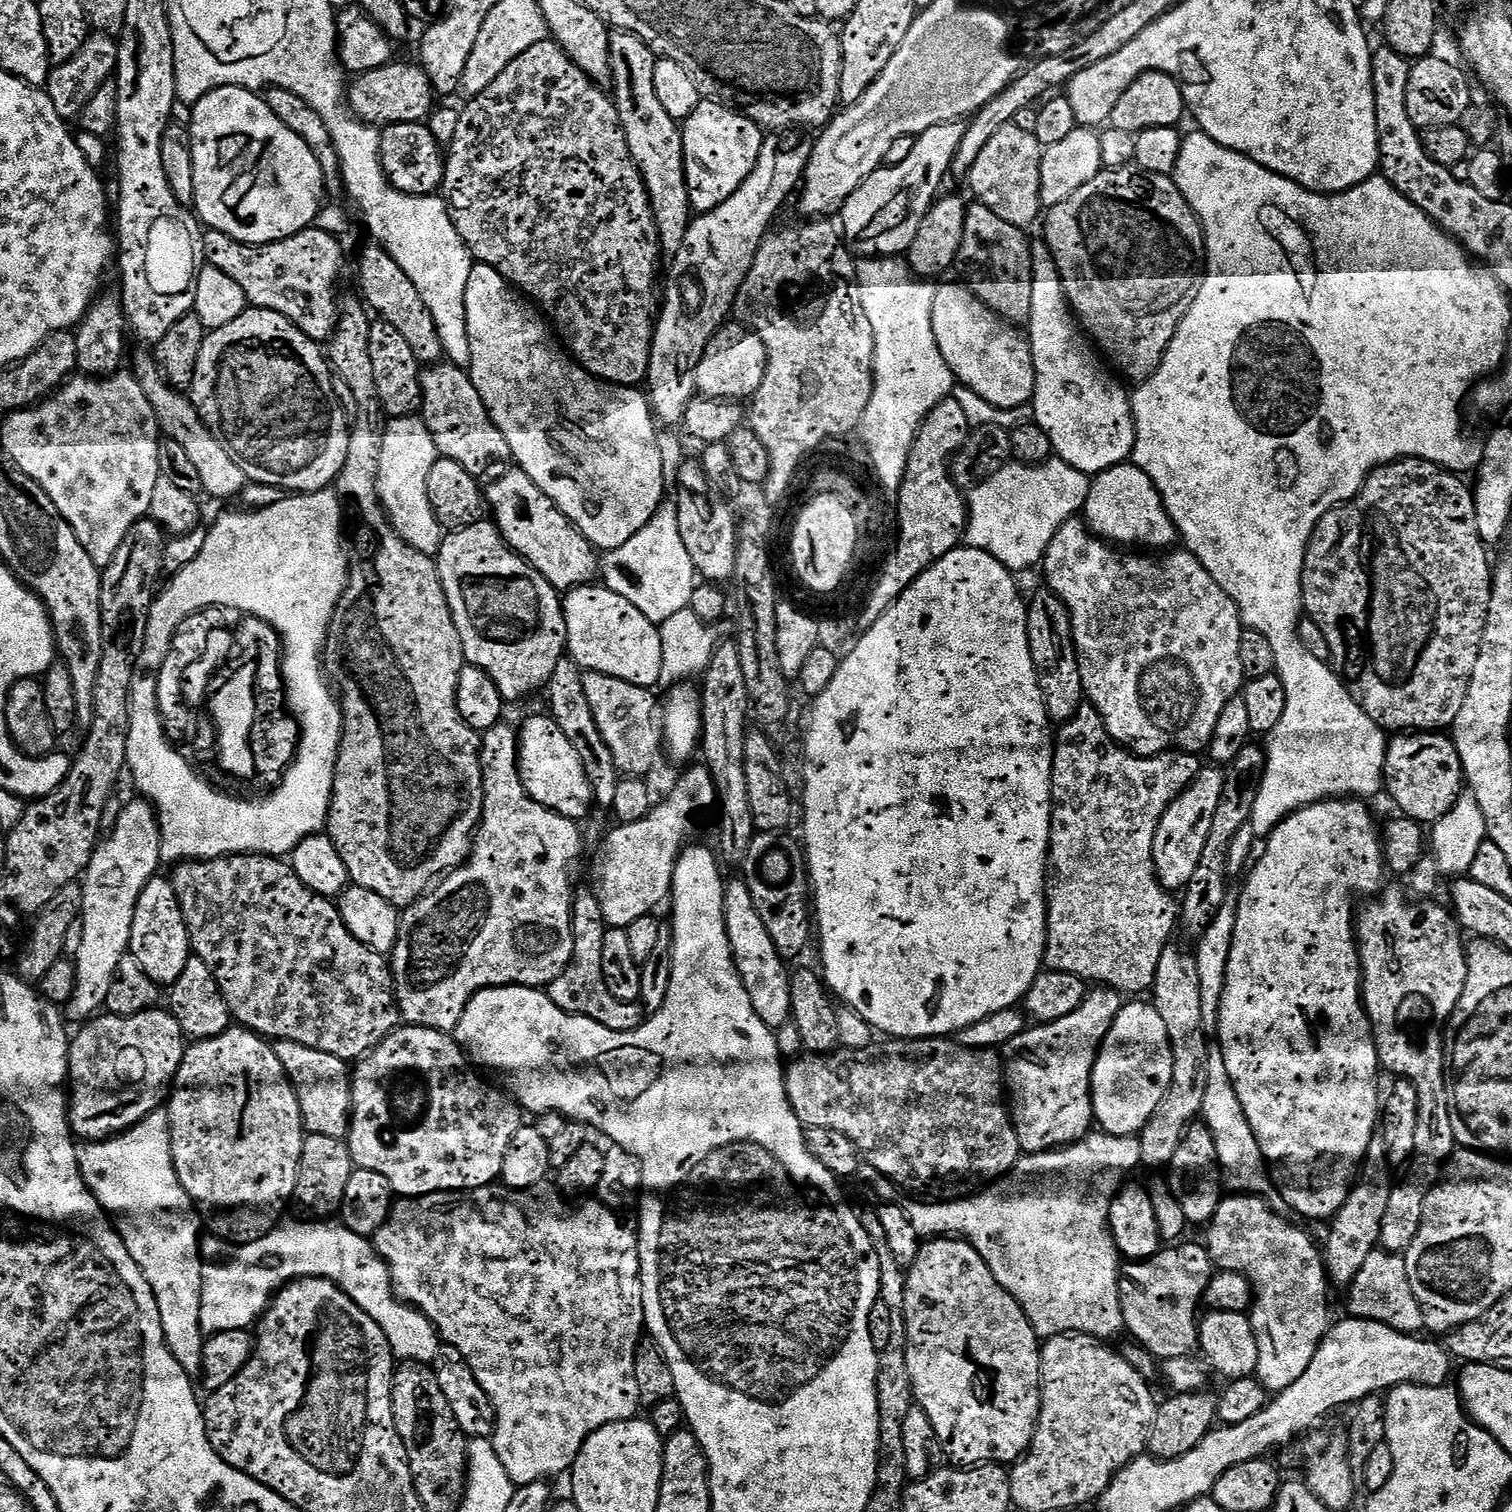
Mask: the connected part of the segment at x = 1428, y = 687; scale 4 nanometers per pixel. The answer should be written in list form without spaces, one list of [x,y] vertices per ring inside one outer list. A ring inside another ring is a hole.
[[[1405,458],[1393,460],[1391,464],[1381,464],[1369,474],[1353,500],[1330,509],[1316,523],[1304,555],[1304,573],[1300,585],[1304,591],[1304,612],[1307,619],[1309,616],[1316,623],[1317,630],[1328,641],[1334,641],[1330,650],[1330,664],[1347,686],[1354,702],[1358,702],[1358,706],[1366,710],[1375,724],[1392,734],[1403,734],[1409,730],[1444,730],[1451,726],[1458,718],[1458,710],[1462,710],[1462,702],[1466,702],[1466,690],[1478,662],[1490,610],[1494,564],[1488,561],[1489,549],[1476,529],[1476,499],[1473,489],[1469,485],[1467,488],[1460,479],[1457,473],[1431,464],[1428,460]]]

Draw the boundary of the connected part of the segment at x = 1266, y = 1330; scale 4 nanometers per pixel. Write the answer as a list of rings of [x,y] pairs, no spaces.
[[[1225,1195],[1218,1210],[1203,1229],[1202,1243],[1208,1250],[1213,1265],[1221,1272],[1237,1272],[1248,1279],[1252,1286],[1253,1302],[1250,1309],[1252,1329],[1258,1342],[1260,1361],[1256,1367],[1255,1379],[1259,1380],[1269,1393],[1275,1394],[1294,1386],[1306,1366],[1314,1358],[1318,1346],[1324,1340],[1324,1333],[1330,1327],[1328,1320],[1328,1288],[1330,1281],[1324,1270],[1321,1249],[1300,1228],[1283,1220],[1263,1195]]]

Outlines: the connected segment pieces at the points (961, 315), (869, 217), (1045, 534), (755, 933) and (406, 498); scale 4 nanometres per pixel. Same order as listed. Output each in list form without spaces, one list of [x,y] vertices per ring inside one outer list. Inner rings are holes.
[[[941,283],[937,287],[932,325],[942,358],[946,358],[953,377],[959,383],[961,380],[967,391],[1002,409],[1023,409],[1031,401],[1036,375],[1027,335],[986,307],[967,284]]]
[[[947,124],[930,126],[911,141],[905,157],[892,165],[881,166],[873,176],[864,180],[862,186],[858,186],[858,190],[854,190],[854,194],[850,194],[842,209],[842,236],[857,257],[899,257],[912,245],[922,218],[941,191],[940,182],[952,166],[950,153],[954,148],[954,136],[952,140],[948,131]]]
[[[1049,458],[1043,464],[1009,462],[997,468],[987,480],[971,485],[967,493],[967,547],[989,552],[1013,574],[1021,574],[1020,572],[1034,567],[1035,564],[1037,567],[1043,561],[1054,534],[1067,520],[1073,519],[1083,509],[1088,497],[1089,483],[1089,473],[1074,470],[1074,466],[1059,458]]]
[[[742,878],[727,881],[724,889],[724,921],[726,934],[730,938],[732,957],[746,986],[746,994],[750,994],[754,1014],[758,1014],[758,1018],[762,1018],[762,1022],[766,1022],[766,1026],[773,1030],[789,1023],[792,1020],[792,977],[790,969],[788,970],[789,965],[778,954],[774,938],[770,938],[766,926],[762,924],[762,918],[758,916],[758,910],[754,906],[754,898],[750,898],[748,884]]]
[[[400,418],[393,424],[396,425],[393,426],[392,433],[389,431],[386,436],[386,448],[390,453],[386,460],[386,480],[388,476],[386,512],[401,540],[419,552],[435,554],[440,551],[442,525],[430,506],[426,478],[430,478],[430,470],[438,459],[436,443],[423,419]]]

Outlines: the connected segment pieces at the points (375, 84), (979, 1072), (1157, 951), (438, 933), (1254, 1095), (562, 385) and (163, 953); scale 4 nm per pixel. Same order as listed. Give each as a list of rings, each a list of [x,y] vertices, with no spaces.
[[[393,62],[378,70],[359,73],[356,80],[347,85],[346,104],[351,115],[369,126],[389,124],[414,124],[427,121],[432,108],[434,89],[423,68],[412,64]]]
[[[884,1038],[881,1041],[881,1044],[876,1042],[871,1047],[864,1049],[836,1050],[825,1055],[804,1054],[793,1059],[787,1065],[784,1073],[786,1094],[794,1114],[805,1129],[822,1126],[822,1130],[838,1130],[838,1134],[846,1134],[846,1138],[850,1138],[850,1142],[854,1142],[856,1151],[860,1153],[867,1164],[874,1166],[874,1170],[878,1170],[901,1189],[909,1188],[912,1194],[929,1192],[932,1195],[929,1197],[932,1198],[960,1198],[969,1190],[975,1189],[985,1182],[992,1182],[997,1178],[1009,1175],[1022,1153],[1016,1128],[1012,1125],[1010,1108],[1006,1103],[1006,1081],[1001,1053],[994,1048],[967,1048],[956,1043],[952,1038],[925,1038],[922,1040]]]
[[[1085,702],[1081,704],[1080,708],[1074,714],[1074,718],[1070,718],[1064,725],[1055,733],[1054,736],[1054,751],[1052,754],[1052,829],[1050,830],[1050,842],[1048,843],[1048,858],[1050,861],[1050,883],[1046,888],[1046,899],[1048,901],[1048,946],[1044,949],[1044,964],[1053,972],[1065,972],[1066,974],[1074,974],[1078,978],[1082,978],[1089,985],[1103,986],[1113,989],[1121,994],[1127,992],[1144,992],[1147,993],[1152,987],[1154,978],[1156,977],[1156,970],[1158,968],[1158,958],[1162,958],[1164,949],[1169,947],[1172,936],[1172,931],[1177,931],[1178,928],[1178,900],[1173,893],[1169,892],[1167,888],[1160,885],[1160,879],[1156,877],[1156,867],[1152,861],[1152,843],[1154,842],[1154,834],[1158,822],[1162,818],[1162,814],[1168,809],[1169,804],[1176,799],[1178,790],[1185,787],[1186,782],[1192,781],[1196,775],[1199,774],[1202,767],[1201,761],[1196,761],[1197,757],[1191,752],[1183,750],[1169,750],[1160,753],[1159,756],[1137,756],[1134,752],[1129,752],[1127,748],[1119,745],[1113,740],[1112,736],[1106,730],[1103,718],[1098,714],[1098,710],[1092,707],[1091,704]]]
[[[507,722],[495,724],[483,733],[480,746],[480,766],[484,769],[484,811],[480,814],[480,823],[474,833],[472,852],[460,867],[451,869],[439,883],[429,887],[423,896],[413,900],[400,912],[400,934],[396,939],[396,947],[390,953],[396,1007],[399,1008],[401,1017],[408,1024],[417,1024],[423,1028],[433,1028],[449,1034],[455,1033],[458,1022],[474,993],[482,988],[506,988],[509,986],[543,989],[545,986],[553,984],[564,973],[566,966],[572,961],[572,955],[576,949],[575,934],[572,929],[574,889],[572,890],[572,880],[568,877],[568,871],[571,870],[572,863],[579,858],[580,851],[584,848],[583,842],[580,841],[581,825],[575,820],[567,820],[554,810],[534,802],[534,798],[530,798],[530,794],[525,790],[520,777],[518,732],[515,727],[511,728]]]
[[[1329,798],[1320,800],[1317,804],[1306,804],[1298,811],[1291,812],[1266,837],[1265,844],[1268,845],[1265,846],[1260,861],[1256,865],[1255,863],[1251,865],[1247,873],[1248,881],[1240,892],[1240,905],[1237,903],[1234,908],[1233,940],[1220,1003],[1218,1043],[1226,1062],[1226,1074],[1230,1074],[1230,1082],[1234,1086],[1234,1094],[1238,1094],[1238,1102],[1242,1102],[1242,1110],[1265,1160],[1269,1165],[1276,1164],[1274,1176],[1283,1195],[1283,1203],[1287,1206],[1289,1204],[1298,1215],[1305,1216],[1308,1220],[1327,1221],[1335,1216],[1346,1202],[1350,1191],[1348,1172],[1355,1170],[1356,1163],[1358,1168],[1361,1161],[1367,1157],[1368,1147],[1372,1145],[1377,1135],[1378,1117],[1382,1112],[1382,1088],[1380,1092],[1380,1084],[1376,1081],[1382,1076],[1382,1069],[1376,1053],[1376,1043],[1372,1037],[1372,1027],[1364,1012],[1360,949],[1356,942],[1352,892],[1374,894],[1381,889],[1385,883],[1383,880],[1384,872],[1386,873],[1386,857],[1381,829],[1378,824],[1376,828],[1376,820],[1372,817],[1371,810],[1364,804],[1367,803],[1360,798]]]
[[[479,262],[473,263],[469,281],[466,282],[465,310],[466,326],[470,338],[470,354],[472,355],[470,365],[472,381],[480,392],[486,410],[492,415],[492,420],[498,426],[498,430],[502,430],[502,434],[506,438],[506,442],[512,451],[511,459],[520,463],[517,464],[519,471],[525,472],[560,507],[565,518],[593,546],[601,546],[600,544],[617,546],[634,537],[634,534],[638,534],[650,522],[651,516],[656,513],[656,508],[659,507],[666,496],[664,495],[666,473],[663,468],[662,448],[660,444],[656,445],[655,426],[657,427],[657,425],[654,423],[654,413],[650,407],[649,397],[636,386],[617,386],[603,380],[597,380],[585,368],[575,363],[571,355],[566,354],[565,349],[558,343],[549,321],[541,315],[536,305],[525,299],[517,289],[502,278],[502,274],[498,274],[498,270],[494,270],[490,266]]]
[[[157,874],[142,890],[134,910],[134,926],[130,926],[131,959],[136,967],[148,975],[148,979],[161,986],[171,986],[186,970],[186,962],[190,958],[188,943],[188,927],[176,897],[171,879]]]

